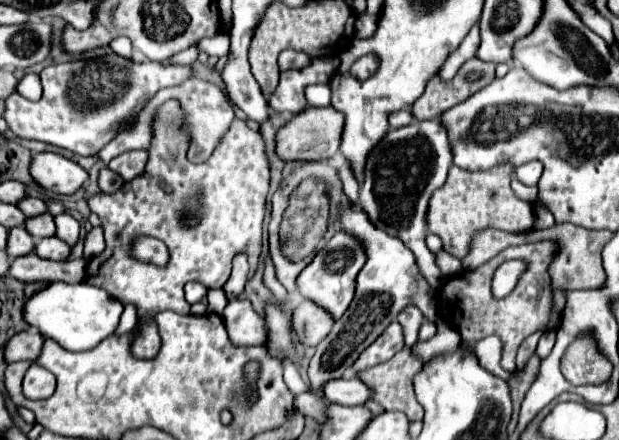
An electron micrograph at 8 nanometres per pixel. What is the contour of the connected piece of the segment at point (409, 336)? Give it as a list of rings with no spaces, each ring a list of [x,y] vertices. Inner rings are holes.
[[[406,306],[400,314],[398,314],[398,322],[404,328],[404,338],[406,338],[406,346],[410,348],[416,340],[418,340],[418,328],[424,322],[422,312],[416,306]]]

